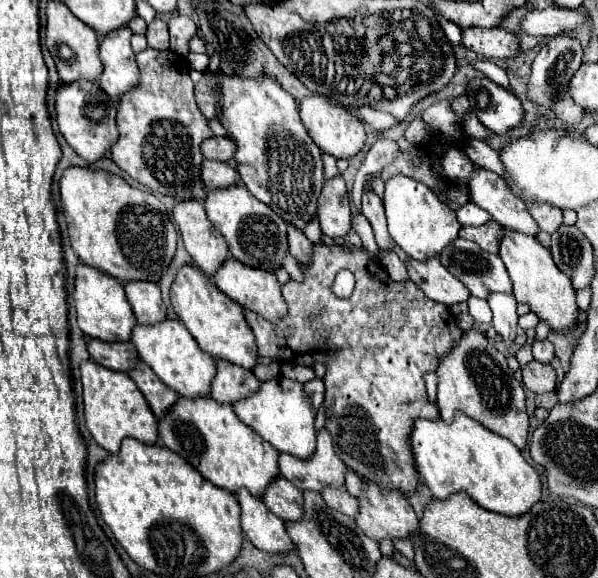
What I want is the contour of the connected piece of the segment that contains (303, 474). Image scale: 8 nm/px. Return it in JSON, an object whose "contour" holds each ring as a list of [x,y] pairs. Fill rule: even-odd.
{"contour":[[[322,430],[318,434],[316,452],[306,458],[294,458],[290,454],[280,454],[278,458],[280,476],[296,484],[300,490],[316,490],[322,492],[326,486],[342,486],[344,484],[344,464],[338,460],[330,434]]]}

